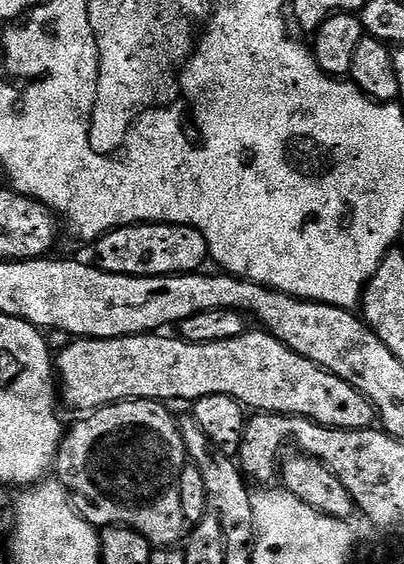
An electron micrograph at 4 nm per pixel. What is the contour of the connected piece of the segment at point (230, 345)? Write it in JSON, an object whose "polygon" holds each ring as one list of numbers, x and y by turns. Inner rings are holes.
{"polygon":[[247,331,242,334,242,336,237,337,236,339,228,339,227,341,217,341,216,343,204,343,203,345,192,345,189,344,177,336,174,337,162,337,166,335,155,335,154,333,137,333,134,337,113,337,112,339,96,339,95,337,88,337,85,339,74,339,71,340,69,343,70,346,67,347,66,350,63,351,62,354,57,354,56,357,56,377,57,380,60,382,60,397,63,402,66,401,68,404,71,405,74,409,86,409,82,411,93,411,95,409,102,409,105,405,114,405,117,401,160,401,163,403,171,403,170,401,186,401,186,403,192,403,196,399,200,399,204,395,228,395,232,399,236,399,241,405,245,405,247,410,250,411,261,411,264,413,281,413,283,417,303,417,304,419,308,419,309,421,315,421,318,425,323,425,324,427,328,427,329,429,347,429,348,431,360,431,361,429,369,429,371,426,375,424,376,421,376,414,374,411,374,405,369,401,365,395,363,395,360,391,356,391,356,387,352,387,348,384,347,381,344,379,340,379,336,375,332,375,329,373,327,369,321,369,319,365,316,363,312,363,306,357,301,357,296,351,292,351,283,341,279,341,277,337,273,337,271,333,265,331,257,331,258,333,253,333,253,331]]}

